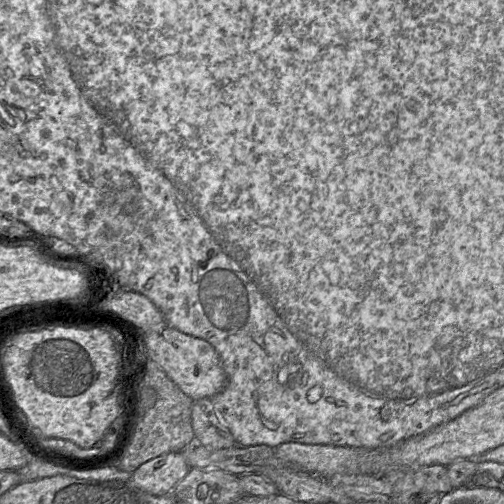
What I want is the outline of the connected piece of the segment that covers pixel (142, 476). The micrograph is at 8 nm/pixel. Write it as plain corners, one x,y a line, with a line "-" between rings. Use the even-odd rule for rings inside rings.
171,452
139,466
131,481
141,490
161,496
170,493
190,471
182,452

